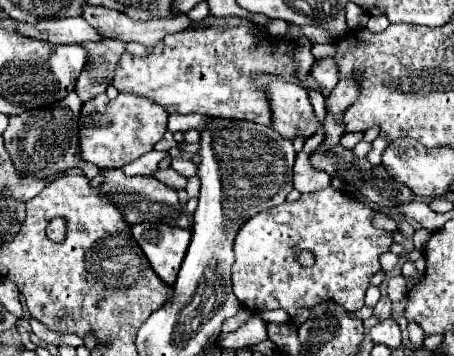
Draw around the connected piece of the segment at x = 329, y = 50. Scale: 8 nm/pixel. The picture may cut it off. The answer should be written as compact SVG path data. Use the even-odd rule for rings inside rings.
M333 43L315 44L311 52L316 60L326 57L332 57L336 53L336 46Z

